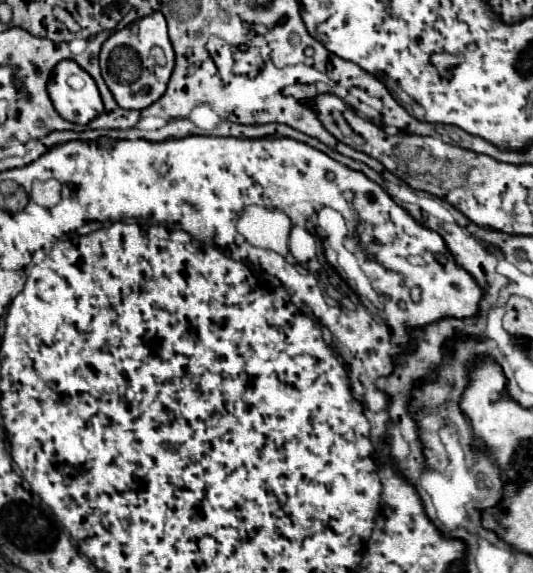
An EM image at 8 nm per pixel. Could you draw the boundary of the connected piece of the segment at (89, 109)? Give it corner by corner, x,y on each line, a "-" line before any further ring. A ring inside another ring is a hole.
70,59
54,67
48,81
48,95
60,117
72,123
86,125
104,111
94,79

